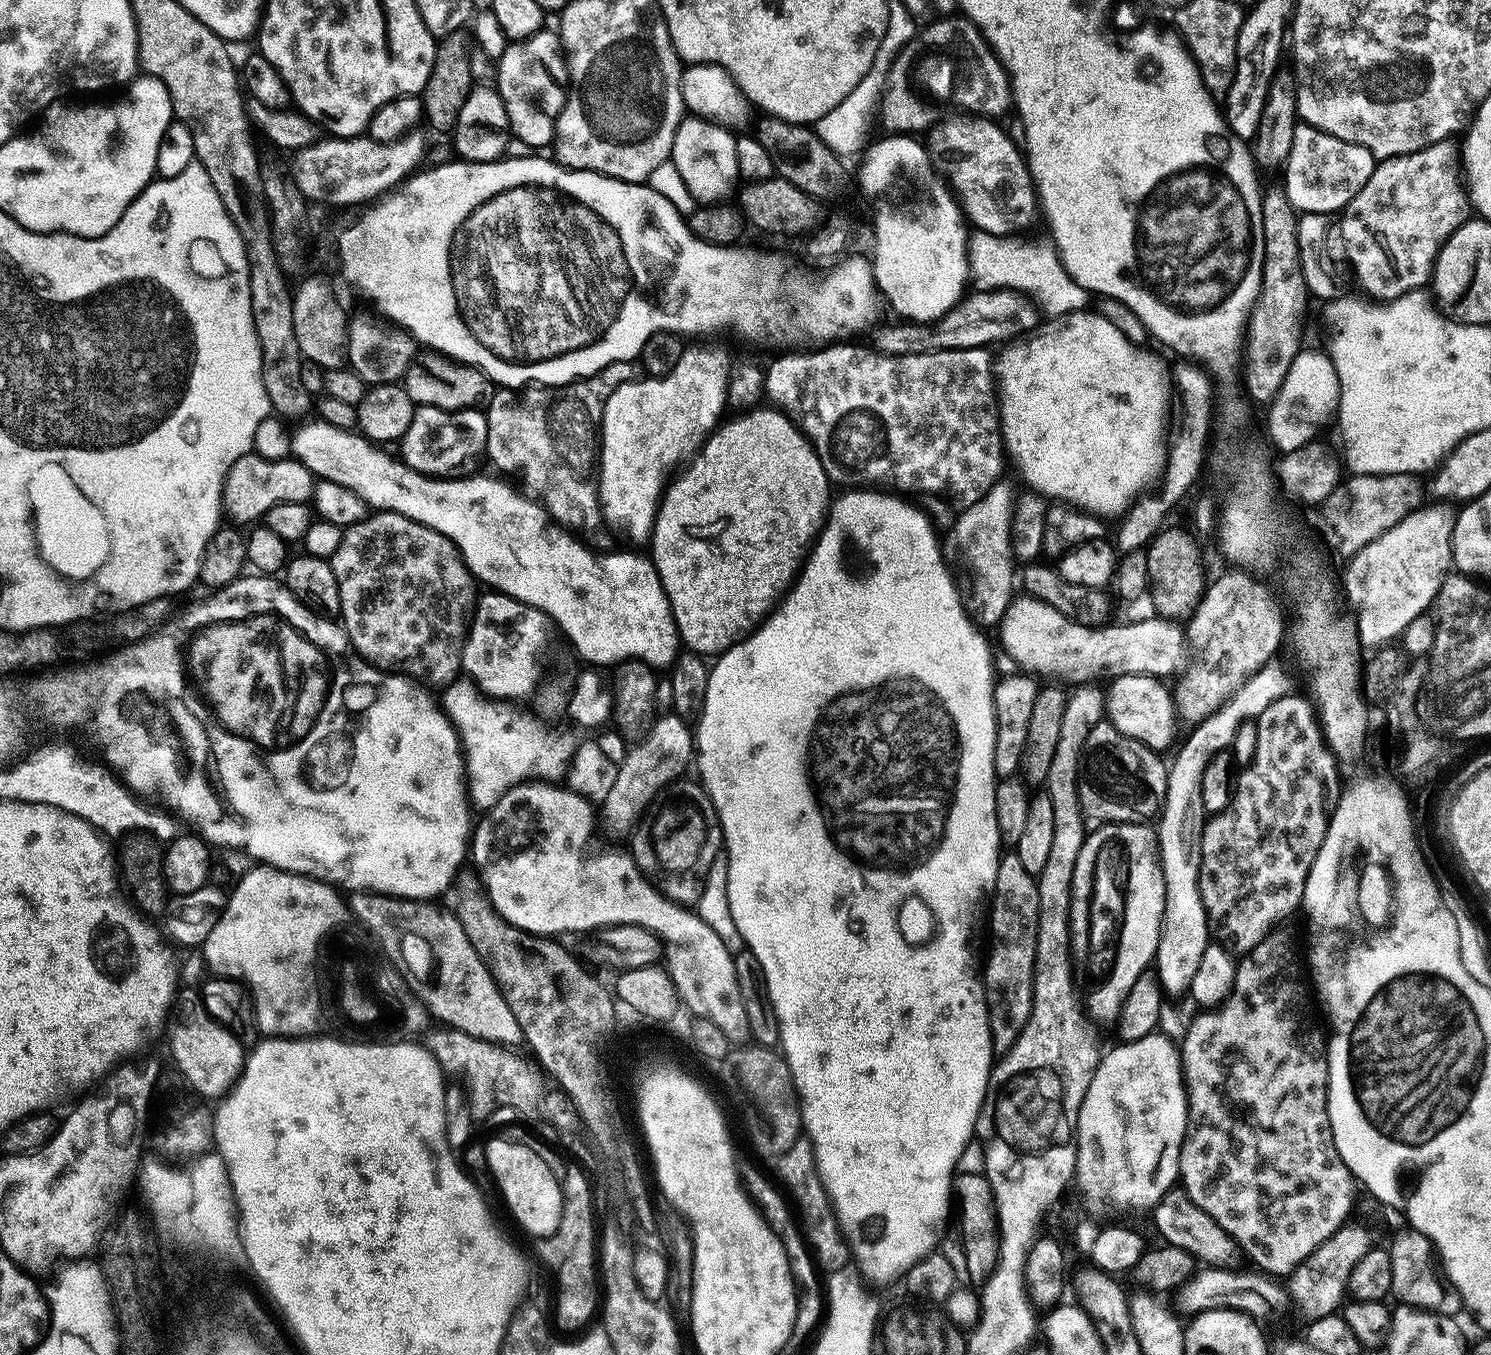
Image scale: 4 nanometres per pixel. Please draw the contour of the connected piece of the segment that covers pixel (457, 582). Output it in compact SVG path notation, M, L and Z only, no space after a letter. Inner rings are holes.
M375 511L367 519L358 524L352 524L344 529L344 537L338 546L338 550L330 561L334 570L334 578L338 578L338 594L340 595L340 614L344 632L348 636L348 643L354 649L357 656L364 657L370 664L375 664L381 670L395 670L409 678L415 678L420 682L427 682L429 685L440 684L447 686L461 675L462 665L460 653L464 651L464 638L466 635L466 625L470 620L470 613L478 599L477 581L474 579L468 567L460 557L460 551L438 530L430 530L430 526L422 526L422 522L414 522L397 512Z

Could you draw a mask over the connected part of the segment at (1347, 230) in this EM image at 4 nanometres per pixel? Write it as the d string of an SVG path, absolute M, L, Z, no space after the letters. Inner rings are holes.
M1451 139L1442 142L1434 142L1430 146L1426 146L1422 150L1418 150L1409 156L1392 156L1388 160L1382 160L1377 163L1374 174L1370 174L1370 178L1366 182L1366 186L1362 186L1362 190L1358 190L1358 194L1349 202L1347 211L1353 212L1354 215L1360 216L1358 220L1344 220L1340 224L1343 238L1348 241L1346 252L1352 264L1354 274L1358 280L1359 286L1366 292L1392 292L1388 294L1404 295L1408 292L1417 291L1425 287L1432 276L1432 269L1435 267L1436 256L1441 250L1441 246L1448 240L1450 234L1458 229L1470 219L1470 201L1465 185L1462 183L1462 168L1458 161L1458 148L1452 145ZM1368 224L1372 224L1372 228L1376 228L1376 232L1380 232L1380 236L1384 236L1384 240L1380 240L1380 236L1368 236Z

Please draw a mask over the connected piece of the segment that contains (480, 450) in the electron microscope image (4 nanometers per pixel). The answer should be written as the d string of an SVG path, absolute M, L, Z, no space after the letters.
M417 407L412 424L399 441L398 452L404 463L425 476L456 478L477 471L476 463L486 452L488 417L483 411L447 412L441 408Z

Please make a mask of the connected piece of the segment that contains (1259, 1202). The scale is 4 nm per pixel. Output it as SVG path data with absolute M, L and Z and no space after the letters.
M1273 930L1258 946L1254 946L1237 963L1236 977L1232 983L1232 991L1219 1006L1200 1010L1192 1020L1192 1025L1183 1033L1182 1041L1184 1085L1188 1094L1188 1132L1184 1135L1184 1145L1180 1148L1180 1174L1182 1187L1196 1205L1226 1234L1232 1236L1233 1242L1241 1253L1244 1252L1253 1260L1255 1267L1261 1272L1267 1272L1276 1278L1284 1278L1291 1274L1322 1242L1329 1240L1333 1234L1343 1228L1352 1212L1352 1203L1356 1200L1358 1181L1352 1172L1342 1162L1338 1150L1334 1146L1332 1127L1328 1117L1328 1045L1326 1032L1320 1029L1316 1021L1316 1008L1312 1005L1313 993L1306 983L1305 969L1302 967L1302 952L1296 949L1296 944L1287 936L1284 930Z

